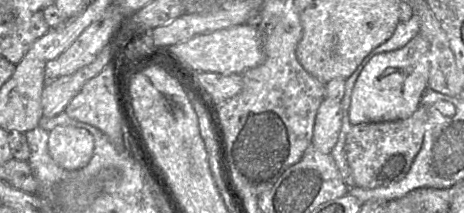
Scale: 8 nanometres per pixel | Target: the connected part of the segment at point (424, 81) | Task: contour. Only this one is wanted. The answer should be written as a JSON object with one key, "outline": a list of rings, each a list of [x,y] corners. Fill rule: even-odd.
{"outline":[[[419,33],[403,48],[373,56],[361,71],[351,95],[351,125],[406,119],[420,106],[428,88],[429,42]]]}

